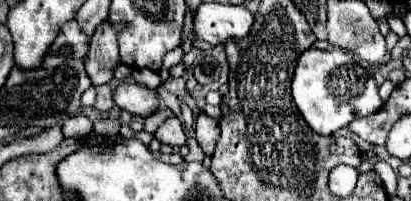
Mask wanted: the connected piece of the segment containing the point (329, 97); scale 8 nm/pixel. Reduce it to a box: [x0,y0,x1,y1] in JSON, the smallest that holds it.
[293,46,383,136]

